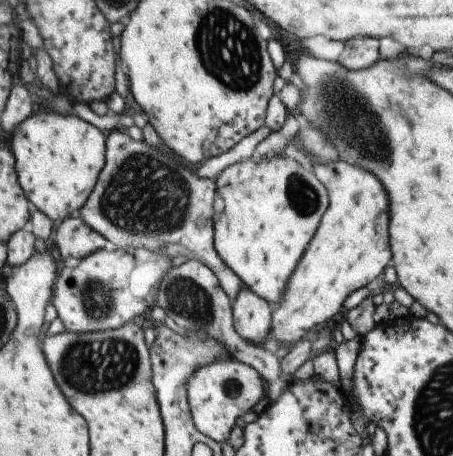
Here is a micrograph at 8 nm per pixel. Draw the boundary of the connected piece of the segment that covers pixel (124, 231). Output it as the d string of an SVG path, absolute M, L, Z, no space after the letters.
M116 129L108 136L108 161L96 184L95 191L81 209L80 215L91 228L101 233L116 249L146 248L172 257L187 257L203 261L215 270L232 301L244 287L241 277L236 275L220 257L215 246L214 191L216 180L198 177L190 171L176 155L164 153L143 140L135 141L126 129Z

